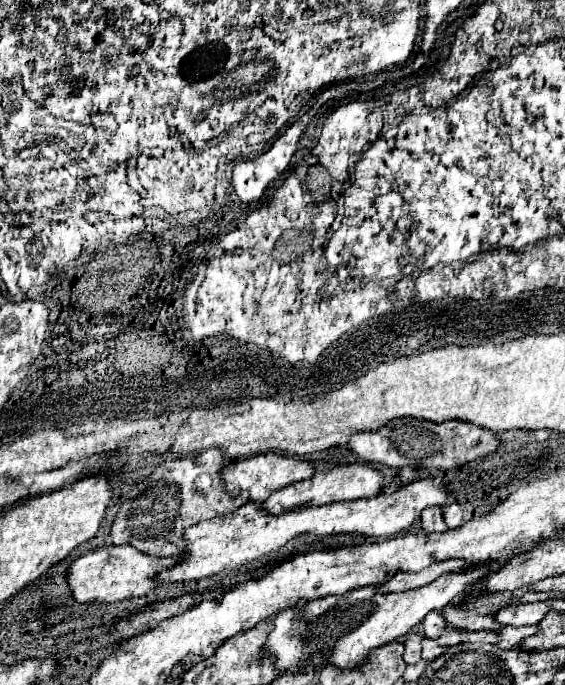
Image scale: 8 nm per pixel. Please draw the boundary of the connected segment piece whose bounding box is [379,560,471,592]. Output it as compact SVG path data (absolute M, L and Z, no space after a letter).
M443 560L443 562L437 562L421 572L399 572L391 578L391 582L379 586L381 592L405 592L409 588L417 588L417 586L425 586L429 582L433 582L435 578L439 578L441 574L445 572L451 572L451 570L465 570L467 566L471 566L469 562L463 562L463 560Z

